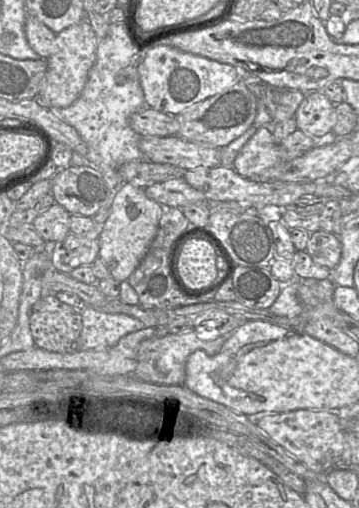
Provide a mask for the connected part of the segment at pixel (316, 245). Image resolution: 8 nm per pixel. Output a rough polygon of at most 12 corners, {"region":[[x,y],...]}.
{"region":[[312,232],[305,250],[334,269],[342,254],[339,236]]}

